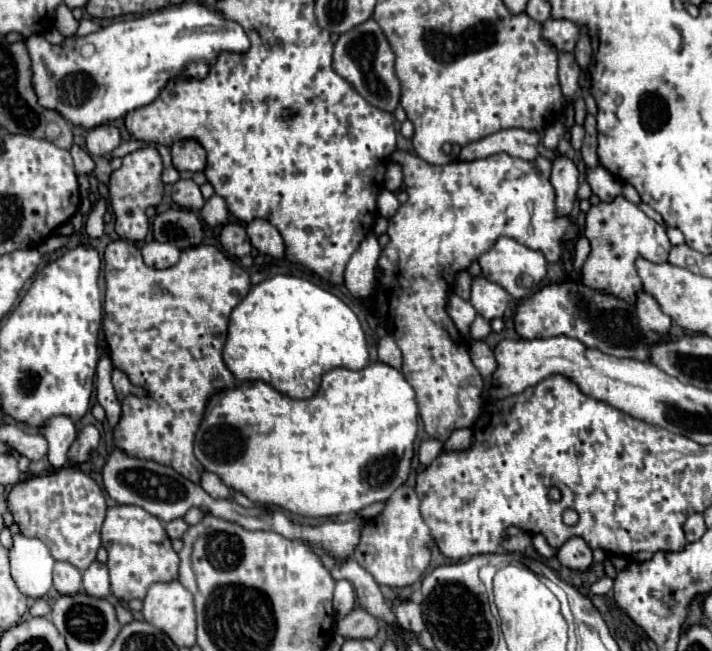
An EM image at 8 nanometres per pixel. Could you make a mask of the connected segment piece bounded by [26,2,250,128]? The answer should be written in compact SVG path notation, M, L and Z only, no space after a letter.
M182 2L174 6L170 4L140 18L114 22L100 32L88 34L84 38L72 36L58 46L52 46L42 34L34 34L26 40L26 48L32 58L32 82L40 104L44 108L60 112L72 124L82 128L94 128L106 122L114 122L118 118L124 118L128 112L154 102L170 80L176 80L180 76L202 80L208 76L210 66L222 52L244 54L248 52L248 46L248 36L238 22L224 18L220 10L200 2Z

